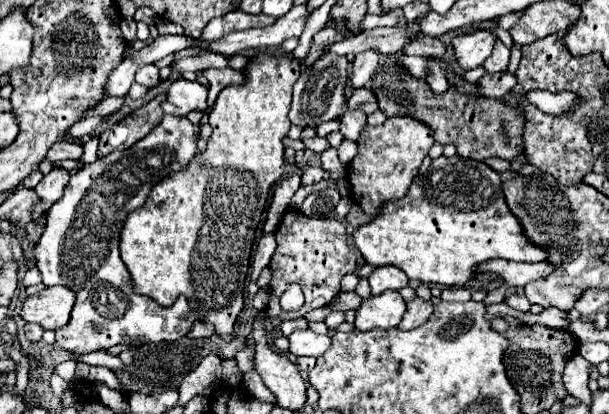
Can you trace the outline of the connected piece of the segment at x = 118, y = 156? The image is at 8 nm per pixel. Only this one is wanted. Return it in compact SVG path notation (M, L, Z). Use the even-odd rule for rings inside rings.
M163 114L163 120L151 134L133 148L111 152L77 170L77 174L69 178L63 198L49 208L45 232L35 244L35 258L45 286L59 284L75 292L75 306L69 322L55 330L55 342L63 350L87 354L109 350L117 344L175 342L187 336L199 320L185 296L179 296L173 306L161 308L155 300L135 294L131 276L119 256L119 234L127 214L145 204L153 184L189 164L197 152L197 138L199 126L193 126L187 118ZM163 154L171 154L167 164L161 164Z

